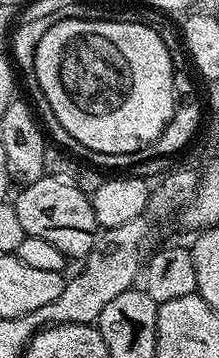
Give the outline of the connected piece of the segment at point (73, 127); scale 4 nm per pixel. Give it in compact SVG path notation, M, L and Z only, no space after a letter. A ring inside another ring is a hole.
M60 18L58 23L51 26L49 33L45 33L39 38L34 44L33 50L35 53L33 72L35 71L35 79L39 82L40 89L43 90L44 101L47 102L48 109L55 114L56 121L63 126L64 133L69 138L76 139L83 146L84 152L96 151L106 155L128 155L139 151L143 147L149 146L154 139L158 139L175 113L177 96L174 91L174 75L177 67L176 64L171 64L173 53L165 45L165 41L161 41L159 34L152 27L146 27L143 23L118 23L116 19Z

